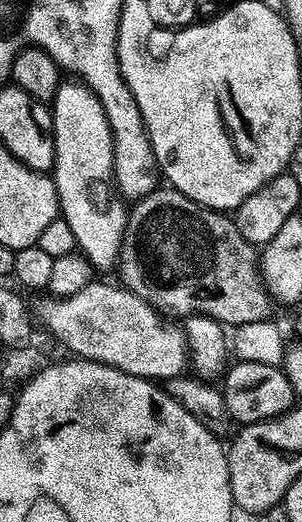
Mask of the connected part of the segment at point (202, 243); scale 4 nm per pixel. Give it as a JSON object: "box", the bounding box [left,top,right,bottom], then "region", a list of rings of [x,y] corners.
{"box":[117,186,273,326],"region":[[[170,186],[156,187],[155,191],[134,201],[127,217],[127,229],[119,251],[117,273],[122,287],[149,302],[168,318],[186,318],[192,314],[211,316],[224,326],[238,326],[261,322],[272,315],[273,296],[264,283],[261,256],[256,245],[241,238],[234,219],[207,208]]]}

